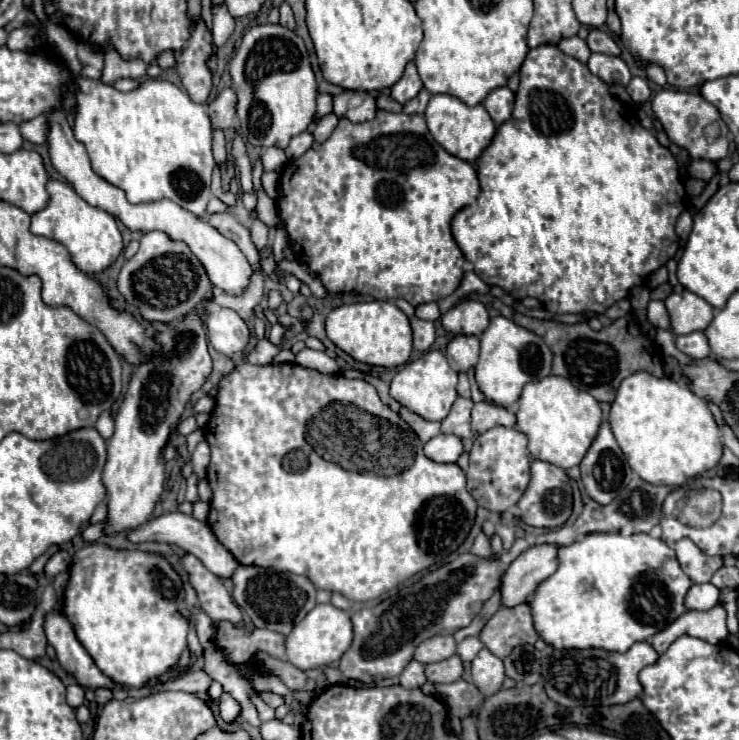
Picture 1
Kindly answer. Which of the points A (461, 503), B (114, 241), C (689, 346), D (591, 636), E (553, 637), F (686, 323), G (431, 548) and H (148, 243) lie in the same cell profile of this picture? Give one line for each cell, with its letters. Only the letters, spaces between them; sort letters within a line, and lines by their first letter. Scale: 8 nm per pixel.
A G
B
C
D E
F
H

